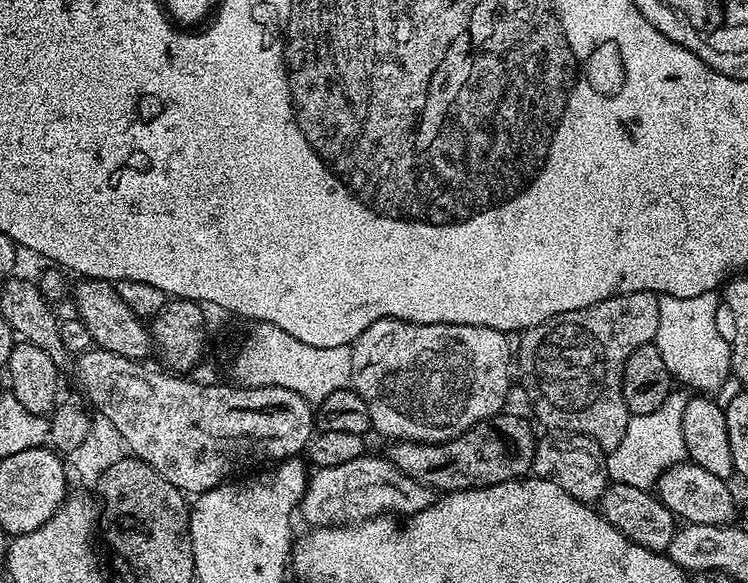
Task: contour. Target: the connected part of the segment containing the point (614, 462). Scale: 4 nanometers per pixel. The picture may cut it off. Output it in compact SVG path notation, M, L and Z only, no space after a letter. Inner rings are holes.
M673 390L666 398L666 402L662 402L662 406L658 406L658 410L654 410L654 414L642 414L629 419L626 434L622 434L622 442L616 448L611 449L606 456L608 478L611 483L625 484L626 486L637 484L639 488L651 489L664 471L676 464L685 463L688 447L686 446L686 438L682 436L682 414L686 410L688 402L687 395L683 396L680 390Z

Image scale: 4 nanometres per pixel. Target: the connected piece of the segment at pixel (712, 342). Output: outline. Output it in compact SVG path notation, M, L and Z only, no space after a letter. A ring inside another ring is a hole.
M707 292L706 294L698 294L698 298L674 298L673 296L660 296L660 305L658 306L658 334L655 338L655 346L658 350L658 354L662 354L662 362L666 362L666 370L670 370L673 377L677 381L680 380L684 384L690 384L692 387L696 388L694 390L699 390L704 394L712 394L715 388L720 388L724 384L724 379L729 379L730 373L732 371L732 345L730 343L729 337L724 336L720 333L720 324L716 321L716 315L722 312L722 300L716 292Z

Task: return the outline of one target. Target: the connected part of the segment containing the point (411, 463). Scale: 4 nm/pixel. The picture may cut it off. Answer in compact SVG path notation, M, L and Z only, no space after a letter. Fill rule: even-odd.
M501 411L499 416L492 416L489 420L478 422L474 426L470 426L470 430L458 434L458 438L447 440L441 444L419 444L409 440L389 443L387 445L388 452L386 451L387 459L406 474L410 474L410 478L422 482L440 494L482 488L489 484L501 484L527 477L532 471L538 436L537 433L532 433L531 426L522 417L515 416L514 413L508 411Z

